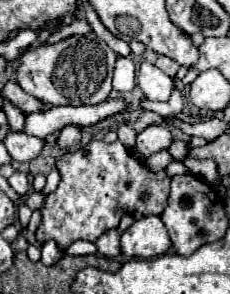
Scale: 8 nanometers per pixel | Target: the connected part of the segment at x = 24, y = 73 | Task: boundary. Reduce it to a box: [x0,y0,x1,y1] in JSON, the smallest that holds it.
[17,32,117,104]

